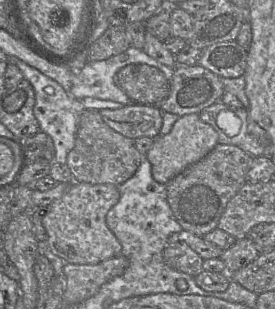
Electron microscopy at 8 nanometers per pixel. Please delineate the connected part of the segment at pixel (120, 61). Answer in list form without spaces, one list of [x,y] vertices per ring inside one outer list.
[[[130,47],[108,59],[88,62],[76,72],[70,94],[78,100],[92,97],[119,102],[124,106],[137,104],[115,84],[116,73],[134,63],[144,63],[159,68],[159,63],[142,49]]]

